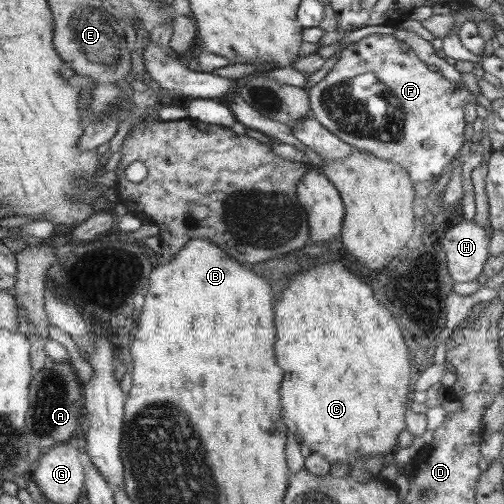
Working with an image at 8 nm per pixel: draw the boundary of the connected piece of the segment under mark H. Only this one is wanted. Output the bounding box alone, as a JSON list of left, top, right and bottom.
[441,220,489,283]

